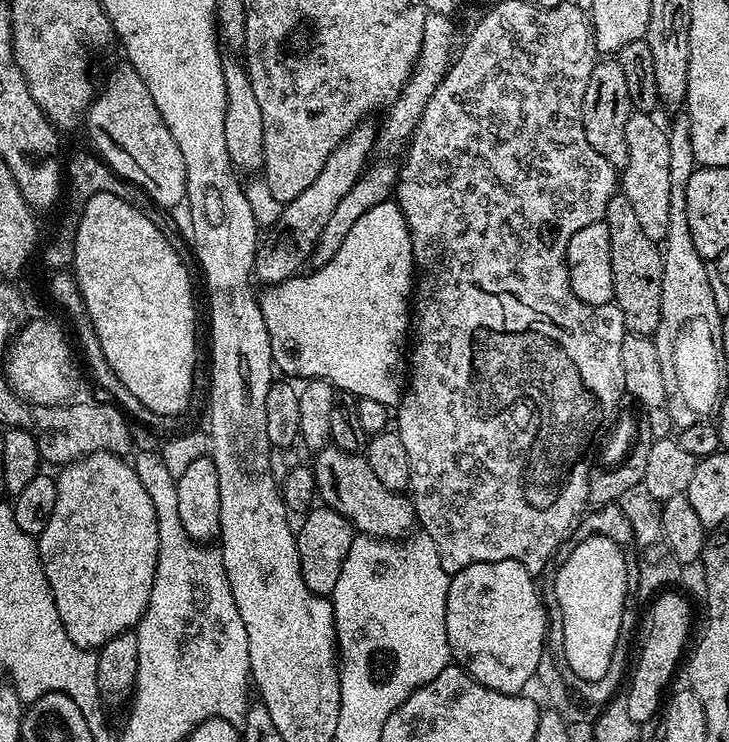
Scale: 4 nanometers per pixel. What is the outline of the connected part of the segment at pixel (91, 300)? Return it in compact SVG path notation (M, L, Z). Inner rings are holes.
M94 194L89 198L84 207L79 209L76 222L76 234L72 242L71 271L76 278L76 285L80 291L82 302L88 311L90 322L98 336L98 342L102 346L102 354L106 362L110 362L110 370L118 374L118 382L142 402L146 410L152 412L153 417L176 416L188 404L192 396L192 379L196 376L196 304L192 301L192 280L188 277L188 268L184 265L185 257L170 246L164 237L164 229L157 221L146 218L146 214L140 212L139 207L131 200L123 200L114 194Z

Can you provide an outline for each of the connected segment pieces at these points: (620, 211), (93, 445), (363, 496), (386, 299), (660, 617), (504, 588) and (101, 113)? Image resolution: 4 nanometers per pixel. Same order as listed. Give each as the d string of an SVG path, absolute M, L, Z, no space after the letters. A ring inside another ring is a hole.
M622 194L610 198L610 206L606 206L604 225L610 230L610 270L614 270L614 301L622 310L624 327L634 336L655 337L658 330L658 318L662 318L662 266L664 258L657 241L646 238L638 217L630 206L630 202Z
M93 391L84 402L42 404L32 400L27 404L32 409L32 428L41 461L45 465L63 466L81 460L91 452L127 453L127 448L132 444L132 432L128 429L129 417L115 403L99 398L104 399Z
M325 446L315 456L314 471L319 499L324 499L321 501L327 507L345 516L357 533L375 536L377 540L396 540L407 537L417 527L416 507L411 499L405 493L386 490L386 486L378 482L374 470L370 470L367 455Z
M395 199L384 200L374 210L366 210L358 222L354 222L354 227L350 234L346 234L346 242L338 249L338 254L326 262L326 266L309 271L309 276L297 274L291 276L289 280L284 280L281 284L274 284L263 289L258 299L262 318L266 318L266 330L270 334L270 350L272 351L272 362L277 369L280 368L285 377L297 378L301 376L301 381L309 380L328 380L333 388L341 393L347 394L353 398L365 400L374 398L378 402L389 406L396 406L400 403L400 397L404 395L406 387L406 348L404 352L404 343L410 340L410 301L414 296L414 265L412 263L412 239L406 218L402 214L400 205Z
M664 590L652 602L652 609L648 612L648 633L644 636L640 657L636 660L636 669L633 672L631 669L626 689L626 707L630 710L630 718L634 718L634 722L641 726L647 725L647 720L652 720L655 716L657 719L662 701L669 691L668 683L671 682L676 667L679 664L681 667L682 657L689 647L688 635L692 632L692 608L688 605L686 597L679 596L676 590Z
M503 560L502 562L478 562L474 566L466 566L466 570L455 573L448 581L448 593L446 594L446 638L448 645L452 651L452 660L464 671L470 673L476 681L482 686L486 686L490 690L498 690L499 692L511 692L520 694L525 691L524 688L539 673L542 667L542 661L546 655L544 649L544 635L550 629L550 616L546 611L545 601L542 599L540 589L533 573L526 570L526 566L522 566L513 560Z
M120 62L117 68L108 72L104 85L99 85L92 105L82 121L88 127L88 136L92 139L91 147L95 155L118 173L124 180L136 184L159 208L176 210L185 203L186 162L182 162L182 150L178 150L178 142L174 142L174 134L162 122L162 114L158 114L158 106L154 106L154 98L150 98L150 90L146 82L138 75L131 64Z

